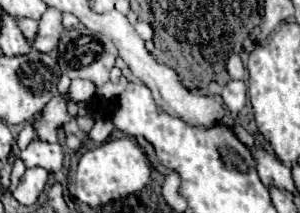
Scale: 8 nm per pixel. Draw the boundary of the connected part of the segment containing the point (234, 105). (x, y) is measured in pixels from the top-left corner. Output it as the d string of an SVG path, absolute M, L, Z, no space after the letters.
M229 81L229 83L223 87L221 99L223 99L225 107L227 107L231 113L239 113L239 111L245 107L245 101L247 101L245 83L243 83L243 81Z

